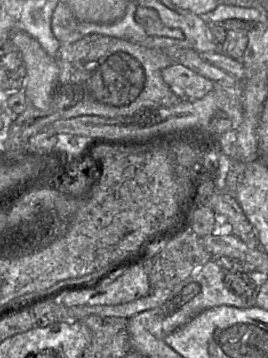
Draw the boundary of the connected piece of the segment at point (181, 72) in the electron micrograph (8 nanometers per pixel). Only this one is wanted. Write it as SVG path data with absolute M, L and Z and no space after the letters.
M173 63L166 67L161 75L164 82L182 100L200 99L215 88L211 80L180 64Z

